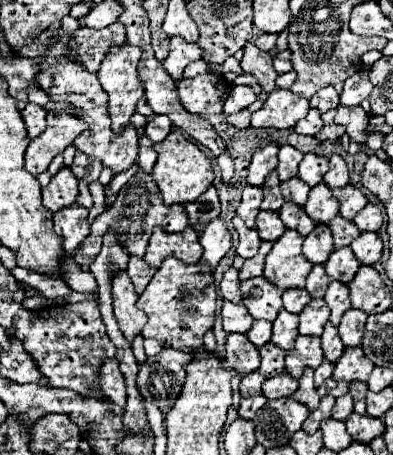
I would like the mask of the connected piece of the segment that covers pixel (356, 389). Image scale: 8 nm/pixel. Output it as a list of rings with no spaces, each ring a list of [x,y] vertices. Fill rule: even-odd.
[[[351,382],[349,384],[349,394],[355,400],[355,412],[357,414],[365,414],[365,392],[367,392],[367,384],[365,382]]]

